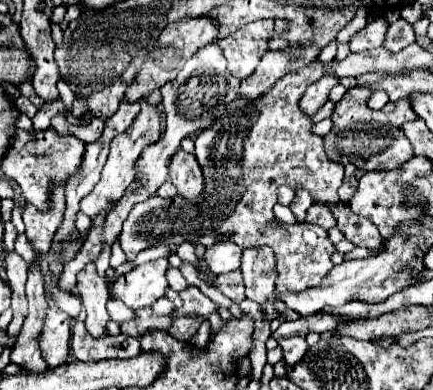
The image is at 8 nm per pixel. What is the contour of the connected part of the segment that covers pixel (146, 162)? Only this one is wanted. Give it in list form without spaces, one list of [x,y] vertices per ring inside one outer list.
[[[211,42],[209,46],[197,50],[197,54],[193,54],[183,70],[177,74],[177,78],[169,84],[165,84],[161,88],[161,94],[163,94],[163,112],[165,112],[165,134],[159,142],[151,144],[145,148],[145,154],[141,156],[139,160],[139,168],[137,168],[137,174],[143,174],[143,180],[141,180],[141,188],[137,192],[129,192],[121,198],[121,202],[117,202],[117,206],[113,208],[113,212],[107,214],[107,220],[103,226],[95,226],[93,232],[89,234],[87,242],[83,244],[81,252],[65,264],[65,272],[59,280],[59,288],[65,290],[65,292],[71,292],[75,286],[77,286],[77,272],[81,268],[85,268],[85,264],[89,262],[95,262],[99,252],[101,252],[101,246],[103,242],[107,244],[113,244],[113,240],[119,238],[119,232],[121,232],[121,224],[123,220],[127,218],[127,214],[131,212],[133,204],[137,202],[143,202],[147,200],[149,196],[153,196],[157,192],[157,188],[169,180],[169,168],[167,168],[167,162],[169,158],[175,154],[175,150],[181,146],[181,140],[185,136],[191,136],[207,126],[211,126],[219,116],[225,114],[225,106],[227,102],[231,102],[235,96],[237,96],[237,90],[239,90],[239,80],[233,78],[227,70],[227,62],[225,62],[225,56],[221,54],[221,48],[217,46],[217,42]]]

